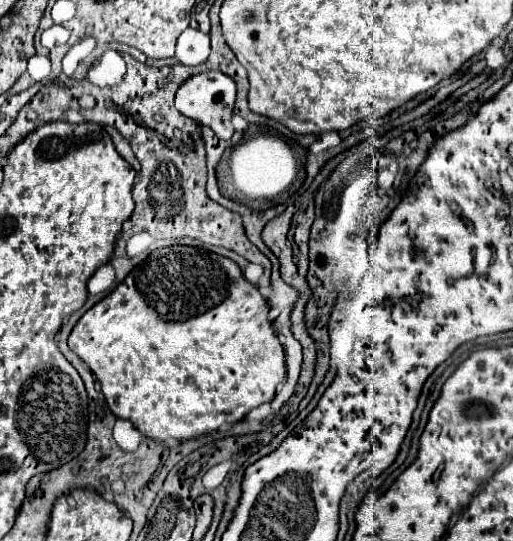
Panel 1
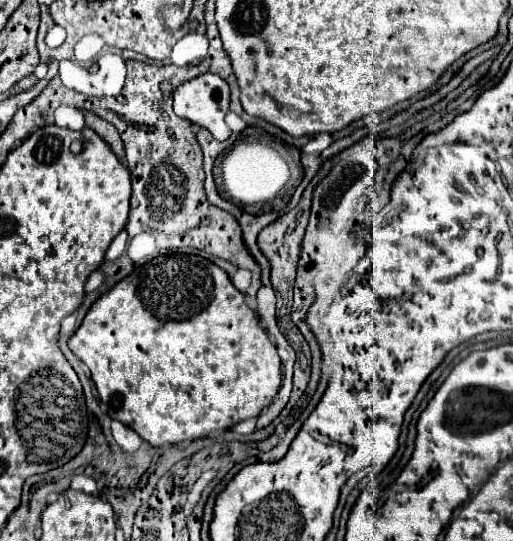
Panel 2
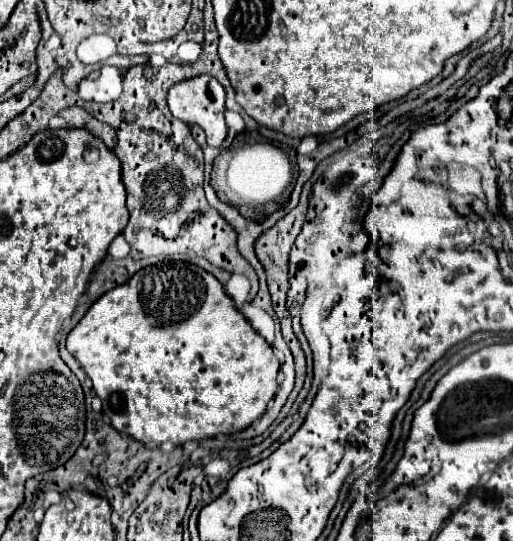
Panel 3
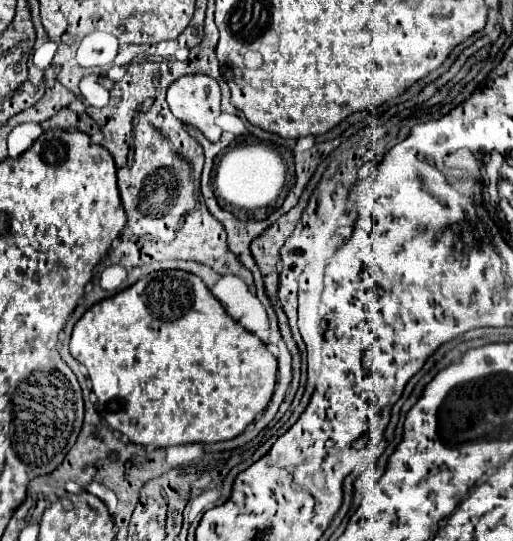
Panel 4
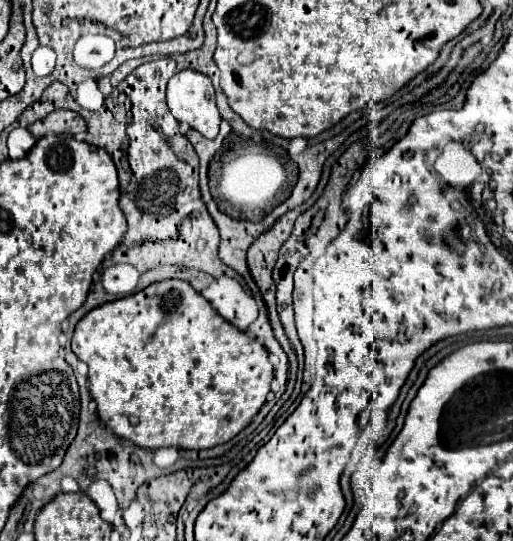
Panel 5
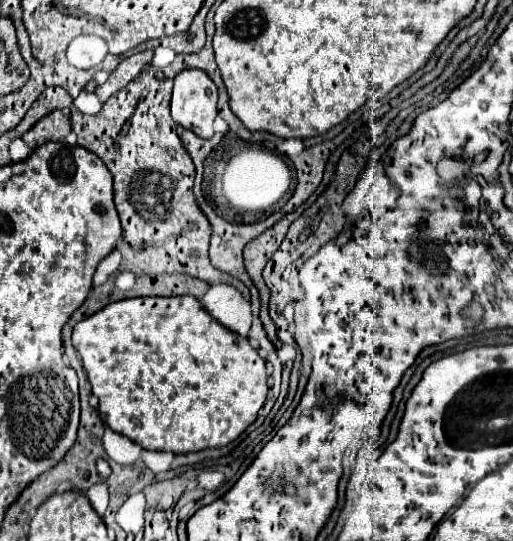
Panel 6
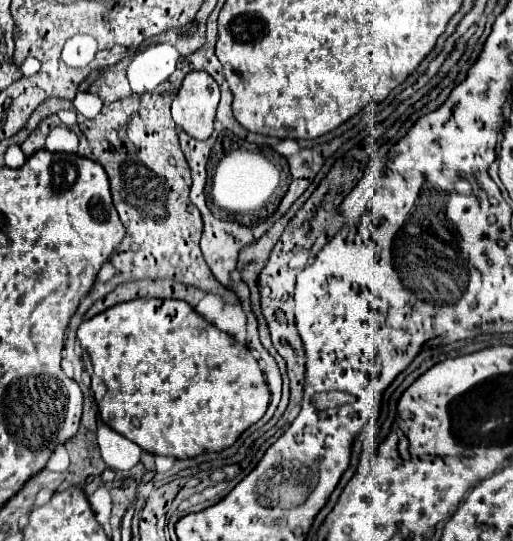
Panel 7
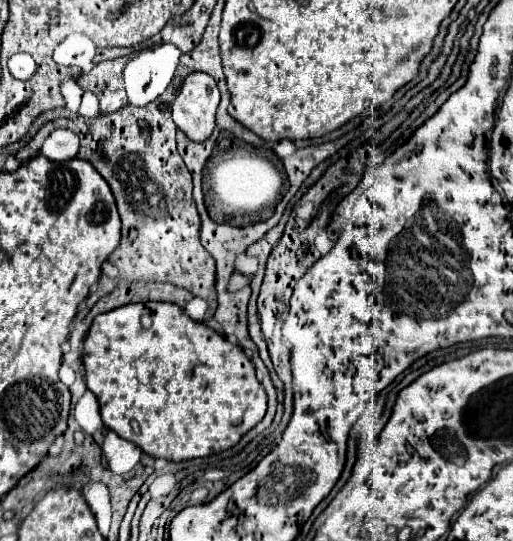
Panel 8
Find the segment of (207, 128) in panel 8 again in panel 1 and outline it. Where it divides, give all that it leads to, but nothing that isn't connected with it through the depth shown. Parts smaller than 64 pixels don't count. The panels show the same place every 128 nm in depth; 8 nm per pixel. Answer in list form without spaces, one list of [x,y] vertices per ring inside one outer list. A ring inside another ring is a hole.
[[[202,72],[192,78],[188,78],[176,92],[176,110],[182,112],[184,116],[192,118],[200,126],[208,126],[214,130],[214,134],[222,140],[230,140],[234,134],[234,126],[230,122],[232,110],[234,110],[234,100],[236,100],[236,82],[222,74],[222,72]]]

